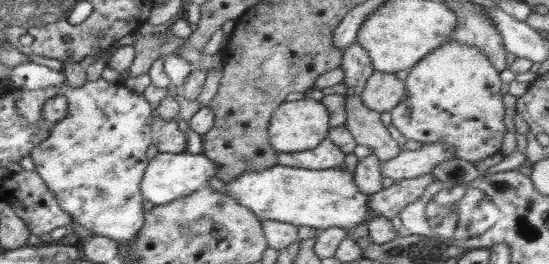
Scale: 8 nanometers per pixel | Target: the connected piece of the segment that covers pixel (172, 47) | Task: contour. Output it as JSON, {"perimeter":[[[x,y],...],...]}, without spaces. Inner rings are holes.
{"perimeter":[[[137,30],[132,35],[135,36],[132,46],[136,51],[135,60],[129,69],[129,74],[132,77],[147,74],[156,60],[176,52],[176,49],[184,43],[184,38],[178,38],[171,34],[167,38],[161,38],[158,34],[142,36],[141,32]]]}

